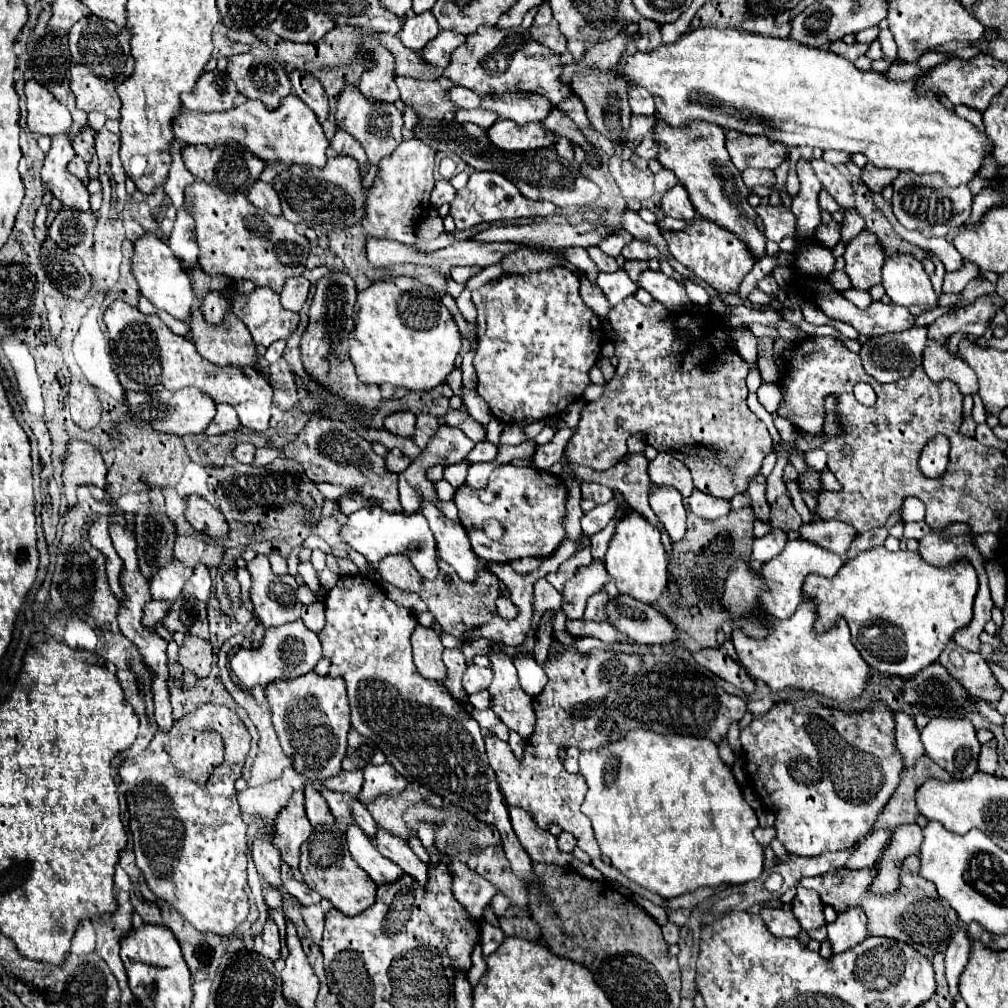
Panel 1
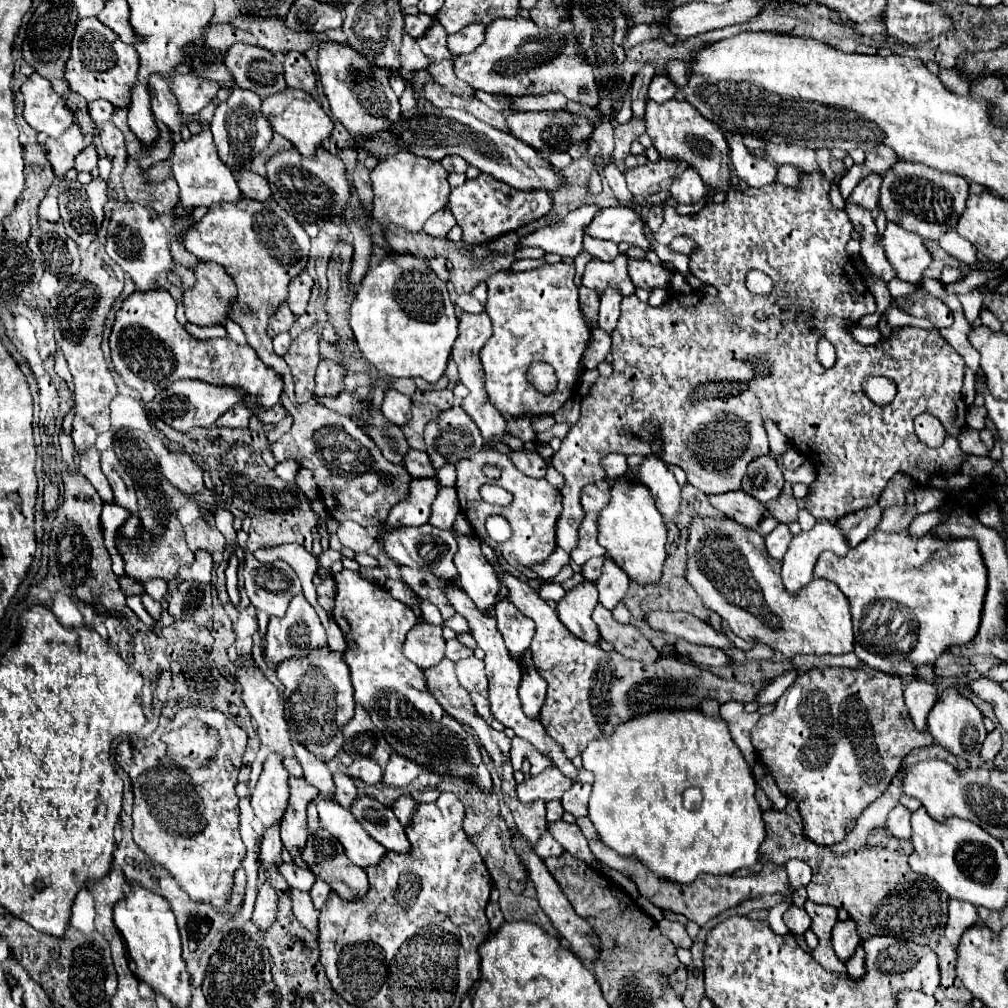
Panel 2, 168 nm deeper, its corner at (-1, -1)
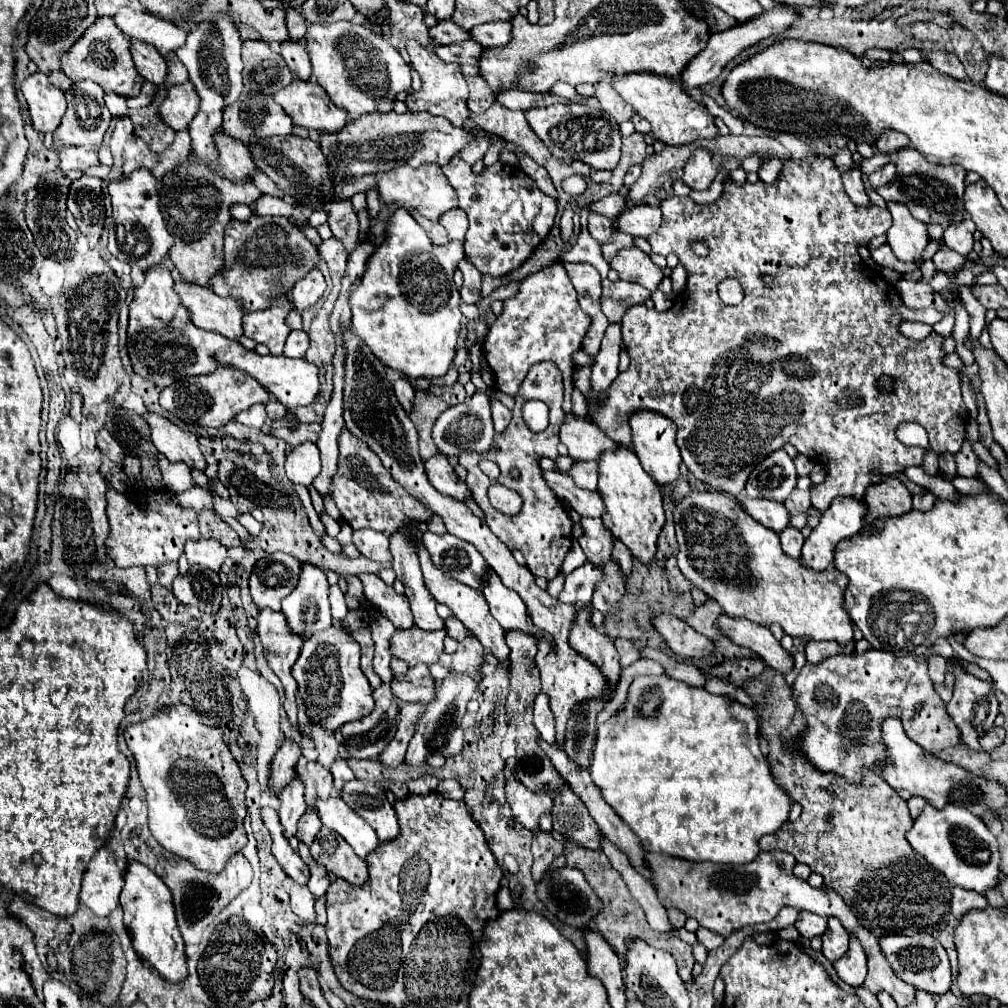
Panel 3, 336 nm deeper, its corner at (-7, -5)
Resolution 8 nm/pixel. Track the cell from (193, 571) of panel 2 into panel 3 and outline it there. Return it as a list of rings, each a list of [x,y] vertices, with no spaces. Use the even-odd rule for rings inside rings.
[[[199,538],[185,542],[185,554],[191,564],[199,564],[217,572],[227,558],[227,548],[213,538]]]

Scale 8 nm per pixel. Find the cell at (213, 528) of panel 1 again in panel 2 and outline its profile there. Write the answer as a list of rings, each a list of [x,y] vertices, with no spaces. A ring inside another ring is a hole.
[[[167,452],[161,456],[159,460],[163,476],[183,494],[189,496],[189,492],[193,496],[197,496],[199,492],[205,490],[205,482],[203,482],[203,472],[199,470],[197,464],[191,462],[189,456],[185,454],[177,454],[177,452]]]

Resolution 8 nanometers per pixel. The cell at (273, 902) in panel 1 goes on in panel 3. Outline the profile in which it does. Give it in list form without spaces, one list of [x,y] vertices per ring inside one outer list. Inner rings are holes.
[[[295,774],[295,778],[291,780],[291,784],[281,792],[279,796],[281,800],[281,808],[279,808],[279,818],[281,824],[285,828],[285,836],[291,838],[297,832],[297,822],[299,818],[305,814],[305,810],[309,808],[305,802],[305,786],[301,782],[301,778]]]

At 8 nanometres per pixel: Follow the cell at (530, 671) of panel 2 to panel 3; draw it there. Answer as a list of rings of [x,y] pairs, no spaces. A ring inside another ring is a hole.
[[[543,692],[535,698],[535,728],[547,744],[555,744],[555,720]]]

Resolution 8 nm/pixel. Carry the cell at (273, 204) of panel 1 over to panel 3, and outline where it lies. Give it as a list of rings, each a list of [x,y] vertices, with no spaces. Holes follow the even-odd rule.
[[[217,132],[215,138],[215,148],[219,152],[219,172],[223,178],[231,182],[249,182],[249,178],[255,174],[255,164],[249,154],[249,148],[227,136],[225,132]]]

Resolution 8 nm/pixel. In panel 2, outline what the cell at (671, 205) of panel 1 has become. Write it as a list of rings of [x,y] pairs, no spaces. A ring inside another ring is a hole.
[[[687,168],[671,184],[671,196],[677,200],[677,204],[697,204],[705,198],[705,194],[707,188],[703,186],[703,180],[691,168]]]

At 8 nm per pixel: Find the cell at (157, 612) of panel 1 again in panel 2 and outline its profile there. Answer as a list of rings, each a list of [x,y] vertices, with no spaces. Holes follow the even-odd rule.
[[[155,578],[155,580],[151,580],[151,582],[145,582],[143,588],[145,588],[145,592],[147,592],[155,602],[163,602],[163,598],[167,596],[167,582],[163,582],[163,580],[159,580],[159,578]]]

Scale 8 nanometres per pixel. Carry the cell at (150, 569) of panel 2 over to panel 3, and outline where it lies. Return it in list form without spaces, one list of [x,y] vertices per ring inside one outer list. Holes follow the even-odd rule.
[[[107,488],[107,520],[109,520],[109,536],[105,540],[107,554],[113,558],[113,562],[121,568],[125,566],[161,566],[171,560],[179,560],[183,554],[183,546],[187,538],[199,538],[199,522],[197,512],[193,508],[183,508],[175,500],[171,500],[171,494],[167,492],[155,492],[155,490],[139,490],[139,488],[127,488],[131,492],[117,492],[115,488]]]

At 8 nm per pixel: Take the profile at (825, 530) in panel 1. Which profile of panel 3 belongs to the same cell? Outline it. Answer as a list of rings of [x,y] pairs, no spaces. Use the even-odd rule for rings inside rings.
[[[895,478],[869,484],[865,498],[869,506],[869,514],[865,518],[867,524],[877,518],[903,516],[911,510],[911,492]]]

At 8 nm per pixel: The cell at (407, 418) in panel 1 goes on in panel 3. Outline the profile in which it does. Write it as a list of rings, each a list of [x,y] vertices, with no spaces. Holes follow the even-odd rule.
[[[399,378],[393,382],[393,388],[395,388],[395,396],[401,402],[401,406],[409,410],[409,406],[413,404],[413,394],[415,394],[415,388],[411,386],[411,382],[407,378]]]

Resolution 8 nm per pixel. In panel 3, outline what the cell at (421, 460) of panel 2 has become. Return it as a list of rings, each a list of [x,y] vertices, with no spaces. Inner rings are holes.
[[[435,454],[433,458],[425,460],[425,472],[429,476],[429,482],[441,494],[447,494],[447,496],[451,496],[451,498],[455,498],[459,502],[465,502],[467,498],[473,498],[467,482],[459,480],[453,466],[449,464],[449,460],[443,454]]]

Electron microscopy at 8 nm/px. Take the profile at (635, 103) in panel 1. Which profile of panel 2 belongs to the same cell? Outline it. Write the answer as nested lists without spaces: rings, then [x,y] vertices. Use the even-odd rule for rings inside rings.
[[[655,76],[647,90],[647,100],[653,100],[657,104],[671,100],[677,94],[677,86],[667,76]]]

